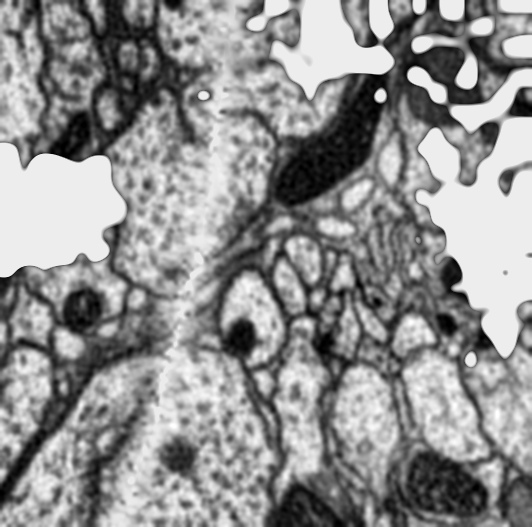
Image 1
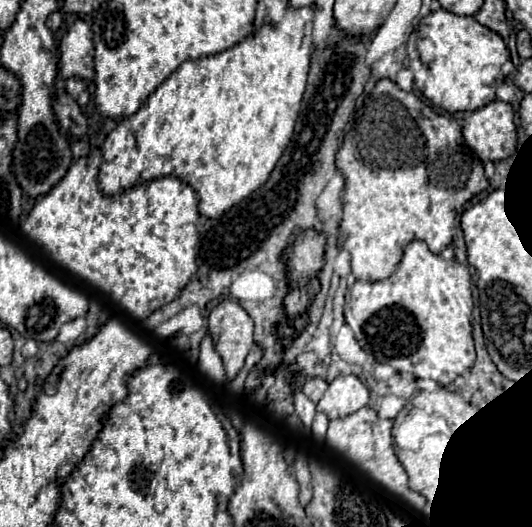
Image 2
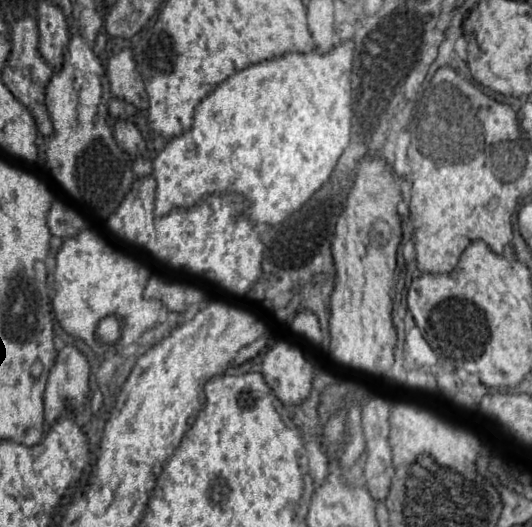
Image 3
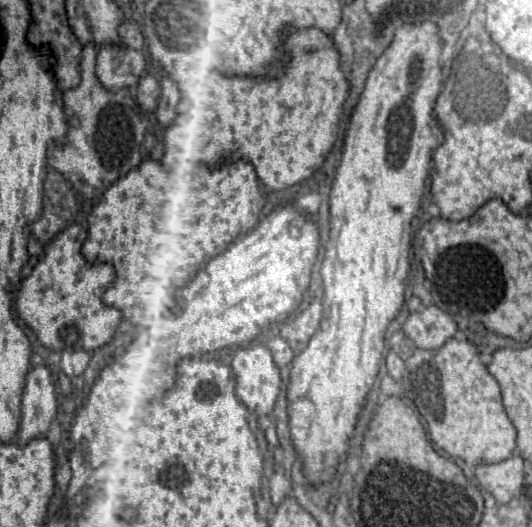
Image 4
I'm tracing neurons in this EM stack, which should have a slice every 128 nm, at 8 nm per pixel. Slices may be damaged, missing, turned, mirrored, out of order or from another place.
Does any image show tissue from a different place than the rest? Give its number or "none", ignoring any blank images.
none

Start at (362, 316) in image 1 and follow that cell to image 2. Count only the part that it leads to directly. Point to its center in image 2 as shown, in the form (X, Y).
(304, 408)

